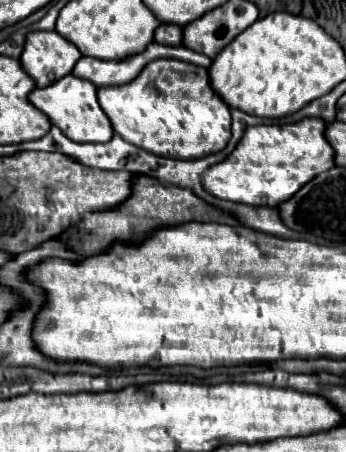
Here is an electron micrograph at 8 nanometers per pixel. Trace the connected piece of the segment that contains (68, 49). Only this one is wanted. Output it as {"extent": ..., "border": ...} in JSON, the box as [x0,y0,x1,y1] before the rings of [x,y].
{"extent":[20,32,82,88],"border":[[[30,32],[26,36],[26,46],[20,56],[20,64],[22,64],[24,72],[34,78],[36,86],[44,88],[44,86],[50,86],[52,82],[64,78],[66,74],[70,74],[80,56],[82,56],[80,50],[72,42],[62,38],[58,32]]]}

